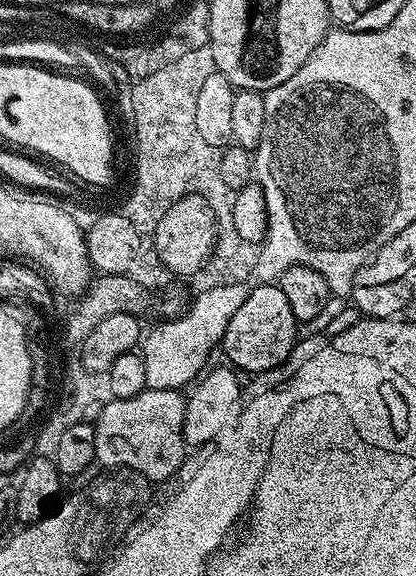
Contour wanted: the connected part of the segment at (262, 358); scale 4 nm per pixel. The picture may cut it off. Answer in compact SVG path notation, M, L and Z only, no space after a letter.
M274 282L262 284L247 291L244 302L240 302L240 310L236 310L236 314L232 314L232 322L228 322L220 348L226 351L227 358L231 360L227 361L243 373L272 370L285 362L288 354L292 354L294 345L299 343L298 328L300 322L292 314L292 306L288 306L284 290L280 290Z

